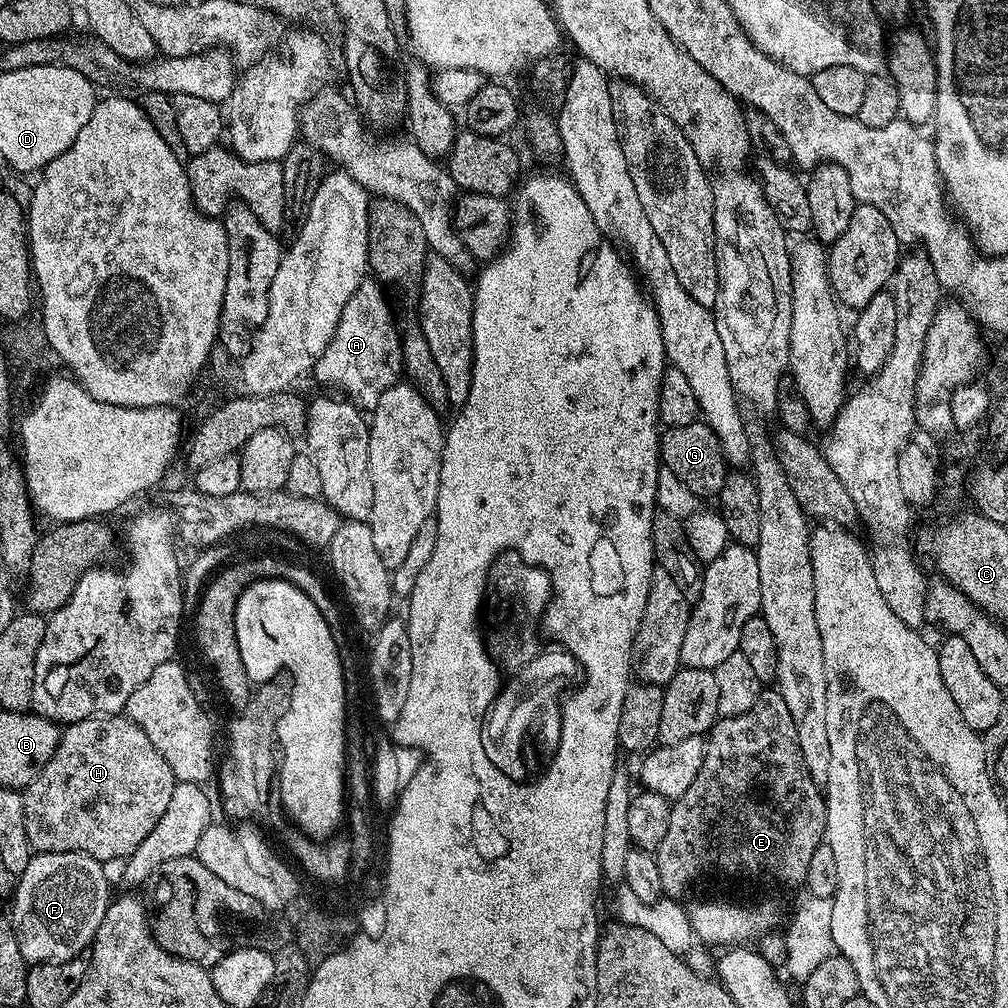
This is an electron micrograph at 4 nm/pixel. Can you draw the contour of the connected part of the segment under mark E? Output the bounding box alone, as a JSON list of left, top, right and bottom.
[654,690,828,898]

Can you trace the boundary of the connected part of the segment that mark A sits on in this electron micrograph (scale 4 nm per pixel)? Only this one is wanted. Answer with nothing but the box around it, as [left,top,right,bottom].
[314,282,405,410]

